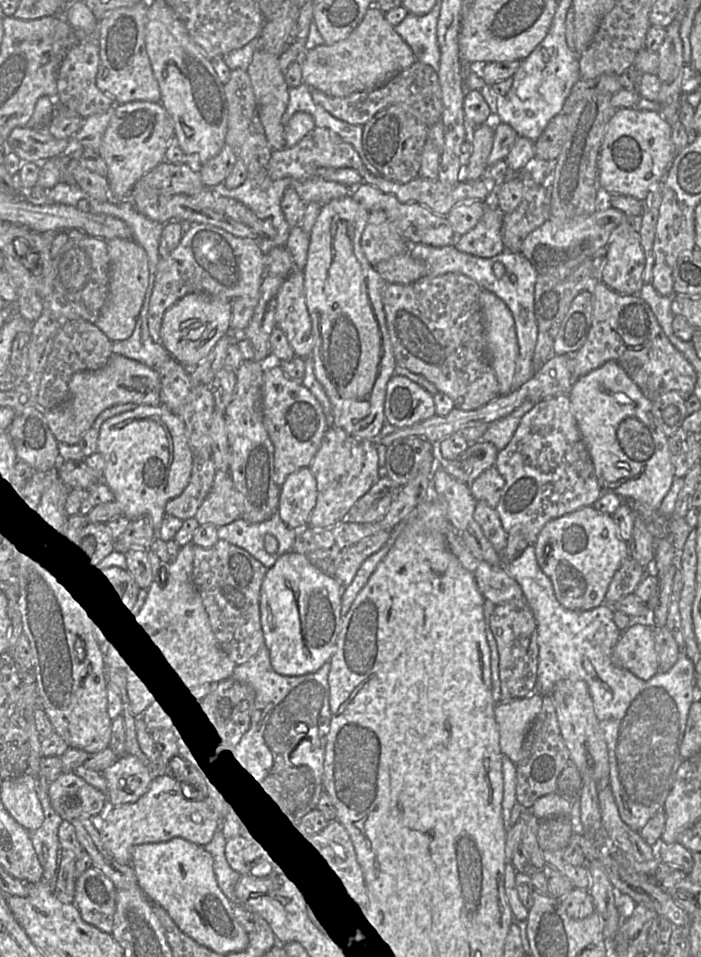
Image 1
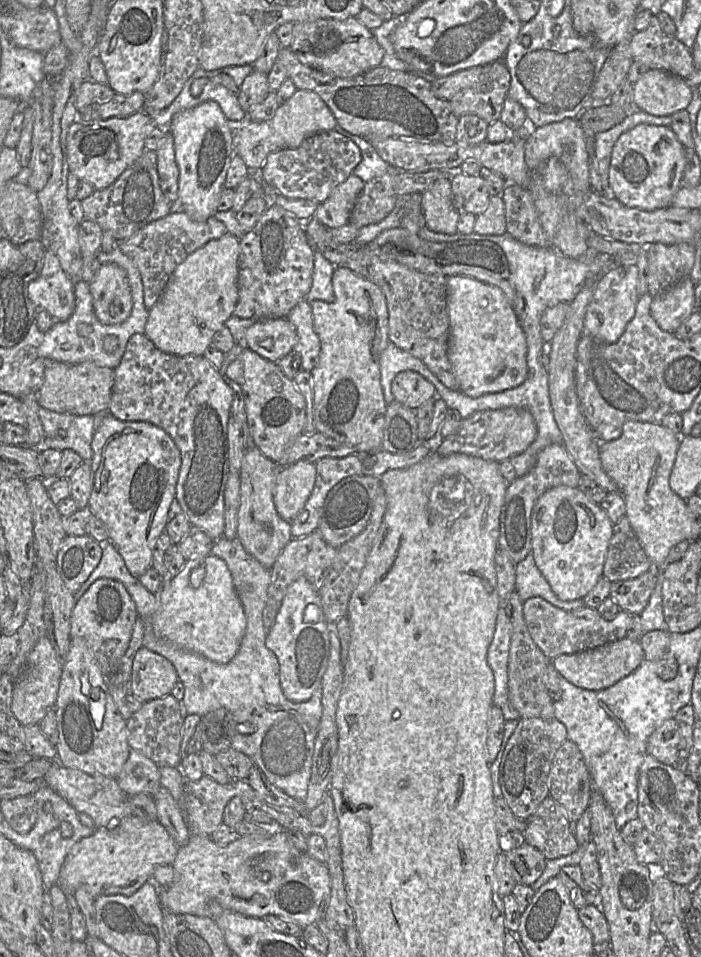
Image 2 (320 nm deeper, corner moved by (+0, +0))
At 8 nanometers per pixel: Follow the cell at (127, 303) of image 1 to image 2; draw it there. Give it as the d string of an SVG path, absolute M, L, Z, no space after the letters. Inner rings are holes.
M115 263L102 264L89 282L93 308L98 320L106 325L127 320L133 301L126 271Z

